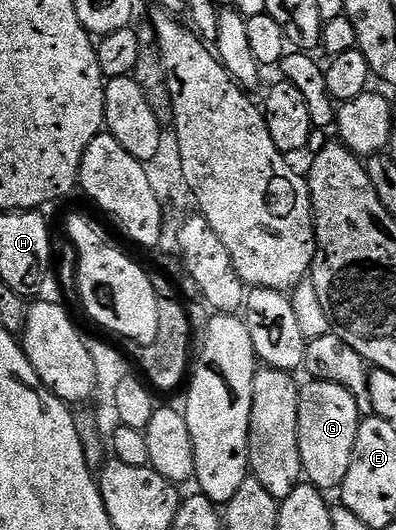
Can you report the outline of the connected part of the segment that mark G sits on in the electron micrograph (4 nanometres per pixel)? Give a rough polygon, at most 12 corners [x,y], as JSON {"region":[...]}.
{"region":[[335,382],[299,388],[299,458],[314,488],[340,489],[363,419]]}

